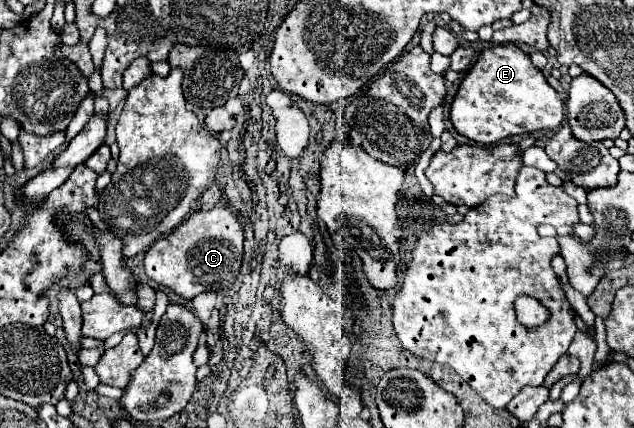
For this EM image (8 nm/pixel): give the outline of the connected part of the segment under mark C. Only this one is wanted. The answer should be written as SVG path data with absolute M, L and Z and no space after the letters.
M212 207L208 211L192 213L180 227L158 239L144 257L144 269L158 285L168 287L184 299L194 299L204 291L220 291L232 287L236 281L236 269L242 263L244 229L226 207Z

